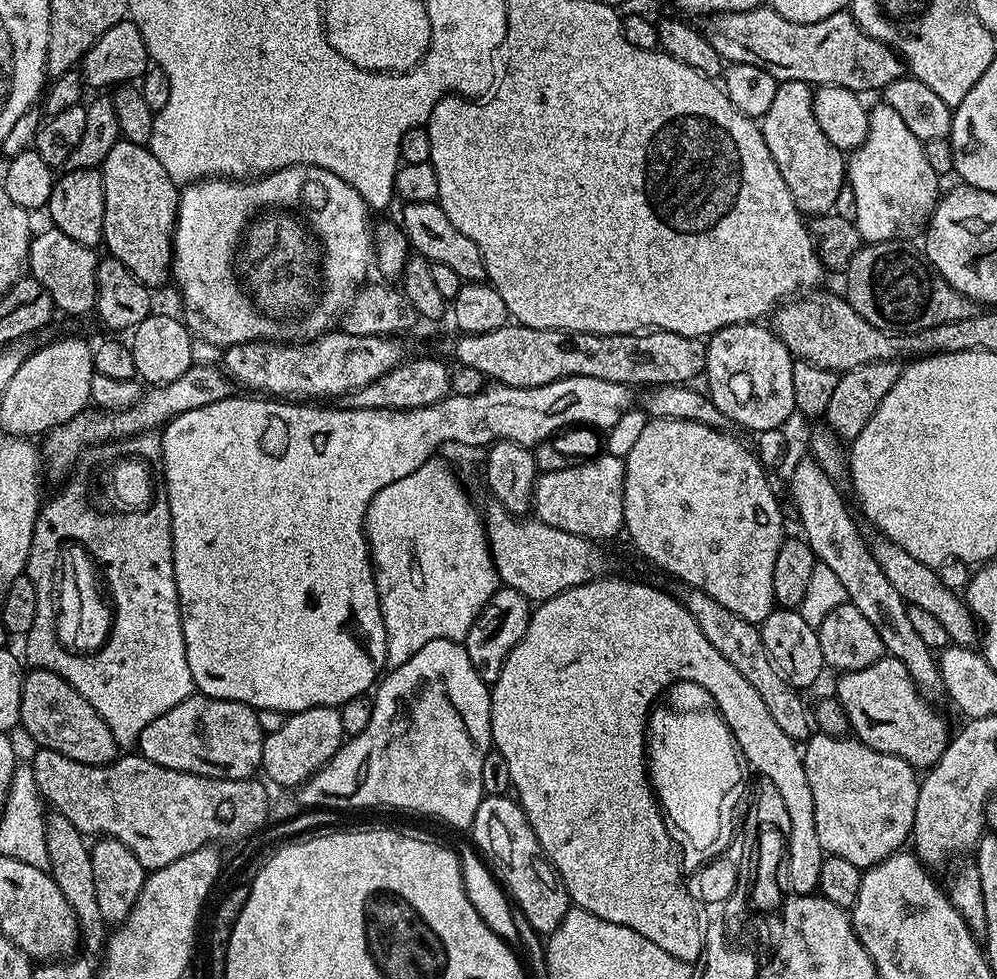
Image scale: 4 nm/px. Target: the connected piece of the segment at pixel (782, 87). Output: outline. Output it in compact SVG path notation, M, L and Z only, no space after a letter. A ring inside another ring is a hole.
M781 80L774 90L774 103L770 105L770 110L759 121L760 133L764 136L766 146L794 198L797 208L805 217L815 218L831 213L836 204L836 199L840 196L840 191L846 188L846 156L839 152L822 134L822 126L818 126L818 118L812 109L812 97L814 95L813 85L797 80Z

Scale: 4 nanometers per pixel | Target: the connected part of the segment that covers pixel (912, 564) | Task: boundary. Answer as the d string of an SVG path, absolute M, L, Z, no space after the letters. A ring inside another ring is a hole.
M876 534L873 537L870 547L874 558L878 566L882 566L882 574L886 574L886 579L894 585L894 590L898 590L900 597L908 604L922 606L922 610L934 614L934 618L938 618L938 622L946 626L946 634L953 645L975 645L978 640L978 621L968 609L967 603L944 585L943 578L936 573L939 571L933 565L918 562L918 558L910 558L910 554L902 550L902 546L890 542L885 536Z

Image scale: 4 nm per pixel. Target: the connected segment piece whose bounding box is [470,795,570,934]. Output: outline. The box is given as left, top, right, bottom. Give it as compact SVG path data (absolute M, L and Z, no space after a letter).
M511 795L484 796L470 827L475 847L482 853L497 880L504 885L518 912L539 934L550 934L566 918L568 891L548 863L524 809Z

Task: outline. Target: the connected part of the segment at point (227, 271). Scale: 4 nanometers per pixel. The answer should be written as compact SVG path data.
M309 164L268 172L247 182L240 178L205 178L183 185L180 204L176 208L176 230L172 233L170 276L174 284L176 280L180 287L180 296L184 299L182 319L188 325L189 332L197 341L205 340L208 344L217 344L217 349L223 350L232 344L255 340L307 342L316 340L325 332L333 331L337 327L336 315L340 311L343 313L355 301L356 293L369 279L368 267L371 269L374 264L374 224L373 221L368 221L368 215L368 204L362 194L358 194L358 190L350 186L350 182L342 182L338 174L330 174L330 170L322 170Z

